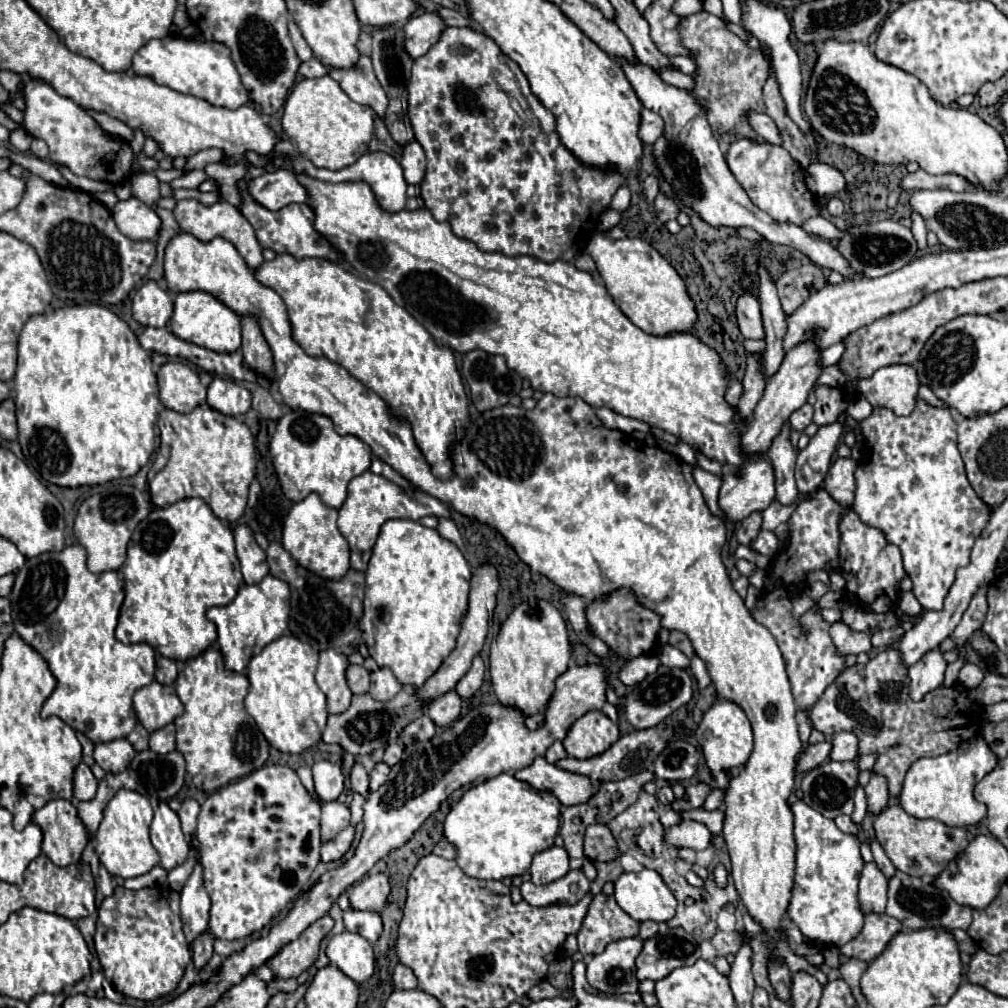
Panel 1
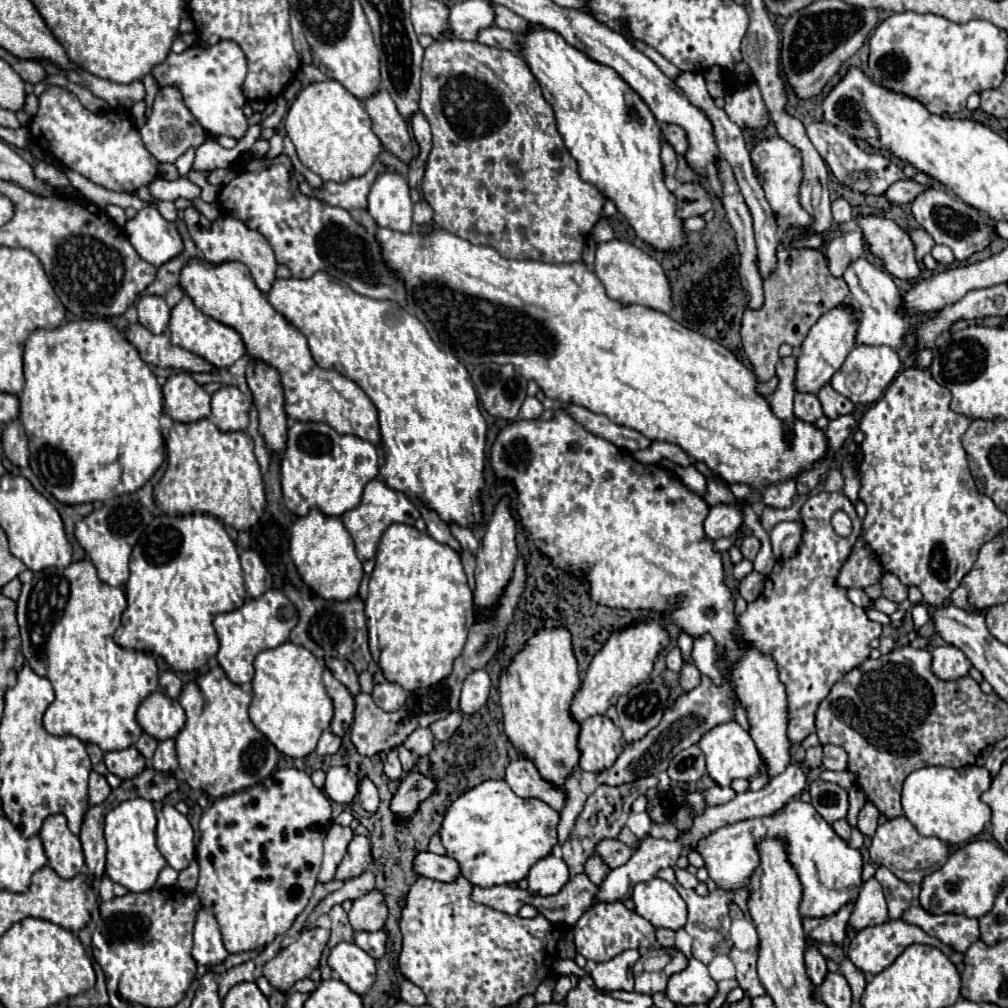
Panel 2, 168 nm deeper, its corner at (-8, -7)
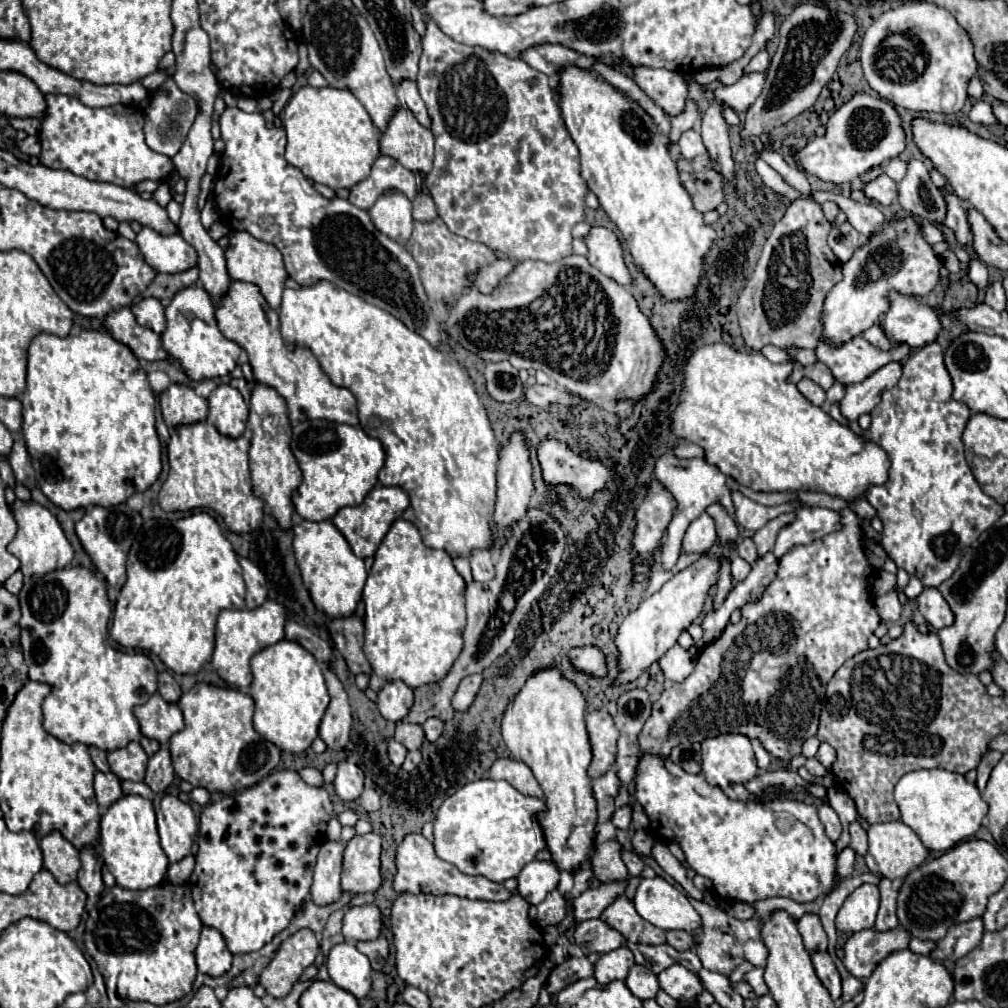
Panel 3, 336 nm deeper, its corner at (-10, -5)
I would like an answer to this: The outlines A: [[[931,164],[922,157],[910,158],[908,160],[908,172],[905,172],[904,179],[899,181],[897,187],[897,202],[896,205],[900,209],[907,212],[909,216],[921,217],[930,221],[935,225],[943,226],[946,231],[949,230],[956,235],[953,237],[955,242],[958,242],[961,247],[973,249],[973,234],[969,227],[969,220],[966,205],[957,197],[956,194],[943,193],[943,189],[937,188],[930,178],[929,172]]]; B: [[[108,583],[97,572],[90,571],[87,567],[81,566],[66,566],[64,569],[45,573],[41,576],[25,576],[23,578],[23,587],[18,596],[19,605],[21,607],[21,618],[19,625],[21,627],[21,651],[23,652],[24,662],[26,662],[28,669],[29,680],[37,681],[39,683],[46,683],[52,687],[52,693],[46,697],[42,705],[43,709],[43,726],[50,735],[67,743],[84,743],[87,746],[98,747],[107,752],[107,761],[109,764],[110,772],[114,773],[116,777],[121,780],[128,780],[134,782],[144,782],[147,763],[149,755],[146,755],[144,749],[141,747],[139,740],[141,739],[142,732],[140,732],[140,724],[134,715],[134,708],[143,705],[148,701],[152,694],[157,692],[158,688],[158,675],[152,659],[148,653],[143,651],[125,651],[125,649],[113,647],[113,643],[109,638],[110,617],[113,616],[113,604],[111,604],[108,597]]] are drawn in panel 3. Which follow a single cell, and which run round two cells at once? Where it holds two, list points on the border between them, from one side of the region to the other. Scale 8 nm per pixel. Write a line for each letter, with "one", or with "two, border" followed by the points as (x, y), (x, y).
A: two, border (943, 193), (942, 196), (947, 208), (944, 216), (944, 226)
B: two, border (138, 742), (133, 740), (124, 746), (107, 752)

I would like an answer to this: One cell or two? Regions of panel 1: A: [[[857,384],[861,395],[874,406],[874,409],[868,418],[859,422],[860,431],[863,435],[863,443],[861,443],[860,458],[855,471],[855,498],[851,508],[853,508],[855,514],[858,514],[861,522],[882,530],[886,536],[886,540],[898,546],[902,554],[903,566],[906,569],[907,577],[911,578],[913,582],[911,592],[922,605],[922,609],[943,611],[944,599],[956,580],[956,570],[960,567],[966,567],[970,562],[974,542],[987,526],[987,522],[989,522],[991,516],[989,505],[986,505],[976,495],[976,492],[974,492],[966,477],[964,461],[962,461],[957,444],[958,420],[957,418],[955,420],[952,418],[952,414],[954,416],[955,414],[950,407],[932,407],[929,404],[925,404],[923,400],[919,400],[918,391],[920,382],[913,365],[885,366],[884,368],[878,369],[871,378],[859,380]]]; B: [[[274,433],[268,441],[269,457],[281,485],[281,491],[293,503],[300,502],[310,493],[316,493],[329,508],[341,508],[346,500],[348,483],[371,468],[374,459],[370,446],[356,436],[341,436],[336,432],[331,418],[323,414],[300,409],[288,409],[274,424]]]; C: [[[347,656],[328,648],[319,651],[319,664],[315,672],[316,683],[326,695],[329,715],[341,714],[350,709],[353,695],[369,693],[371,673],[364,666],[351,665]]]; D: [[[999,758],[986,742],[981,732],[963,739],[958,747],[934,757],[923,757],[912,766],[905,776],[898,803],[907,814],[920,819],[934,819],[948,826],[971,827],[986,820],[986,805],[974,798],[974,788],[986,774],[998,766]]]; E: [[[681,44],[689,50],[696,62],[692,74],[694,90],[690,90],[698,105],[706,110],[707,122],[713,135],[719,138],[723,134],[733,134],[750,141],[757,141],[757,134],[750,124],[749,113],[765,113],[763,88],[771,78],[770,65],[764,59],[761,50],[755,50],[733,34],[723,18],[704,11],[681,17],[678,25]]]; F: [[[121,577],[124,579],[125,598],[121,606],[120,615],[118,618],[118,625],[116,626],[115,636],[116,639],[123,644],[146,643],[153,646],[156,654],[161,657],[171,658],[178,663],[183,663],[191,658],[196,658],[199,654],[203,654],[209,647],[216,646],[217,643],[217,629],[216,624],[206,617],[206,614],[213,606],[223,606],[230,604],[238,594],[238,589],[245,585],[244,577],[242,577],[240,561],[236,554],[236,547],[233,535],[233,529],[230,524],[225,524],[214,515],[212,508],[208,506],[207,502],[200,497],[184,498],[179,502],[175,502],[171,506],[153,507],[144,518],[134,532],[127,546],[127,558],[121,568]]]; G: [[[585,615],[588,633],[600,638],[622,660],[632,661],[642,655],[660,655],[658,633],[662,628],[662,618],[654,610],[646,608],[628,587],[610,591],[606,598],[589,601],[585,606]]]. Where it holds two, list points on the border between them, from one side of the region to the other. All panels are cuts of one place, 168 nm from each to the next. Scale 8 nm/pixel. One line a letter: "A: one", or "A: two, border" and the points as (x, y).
A: two, border (918, 398), (913, 411), (908, 415), (897, 415), (891, 409), (885, 407), (874, 408)
B: one
C: two, border (351, 665), (346, 671), (346, 676), (349, 689), (353, 694)
D: one
E: one
F: one
G: one

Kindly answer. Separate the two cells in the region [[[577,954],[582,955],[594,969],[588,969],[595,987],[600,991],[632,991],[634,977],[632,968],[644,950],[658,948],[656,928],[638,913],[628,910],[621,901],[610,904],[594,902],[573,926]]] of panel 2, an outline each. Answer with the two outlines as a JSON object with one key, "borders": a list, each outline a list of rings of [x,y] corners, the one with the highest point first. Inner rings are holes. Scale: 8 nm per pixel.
{"borders":[[[[621,901],[610,904],[594,902],[582,917],[579,917],[572,929],[577,954],[582,955],[590,964],[610,961],[627,949],[644,952],[659,947],[654,925],[644,917],[638,916],[635,910],[628,910]]],[[[627,949],[610,961],[593,963],[594,969],[590,967],[588,972],[595,987],[600,991],[615,992],[621,990],[630,992],[634,989],[632,968],[640,957],[639,950]]]]}

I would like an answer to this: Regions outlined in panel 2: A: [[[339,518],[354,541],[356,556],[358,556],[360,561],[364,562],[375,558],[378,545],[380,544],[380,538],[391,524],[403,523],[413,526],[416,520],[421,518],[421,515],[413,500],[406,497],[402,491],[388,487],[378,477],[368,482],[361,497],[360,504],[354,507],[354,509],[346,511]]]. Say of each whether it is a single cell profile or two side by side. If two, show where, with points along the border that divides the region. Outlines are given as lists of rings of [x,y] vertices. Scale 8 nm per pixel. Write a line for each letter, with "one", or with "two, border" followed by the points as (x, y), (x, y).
A: one

